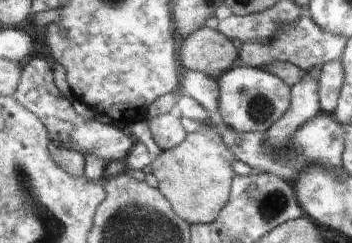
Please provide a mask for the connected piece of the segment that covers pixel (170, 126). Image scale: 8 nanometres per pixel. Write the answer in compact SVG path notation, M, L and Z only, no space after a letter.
M176 111L150 117L144 120L149 127L154 143L159 145L161 151L176 148L187 136L181 117Z

